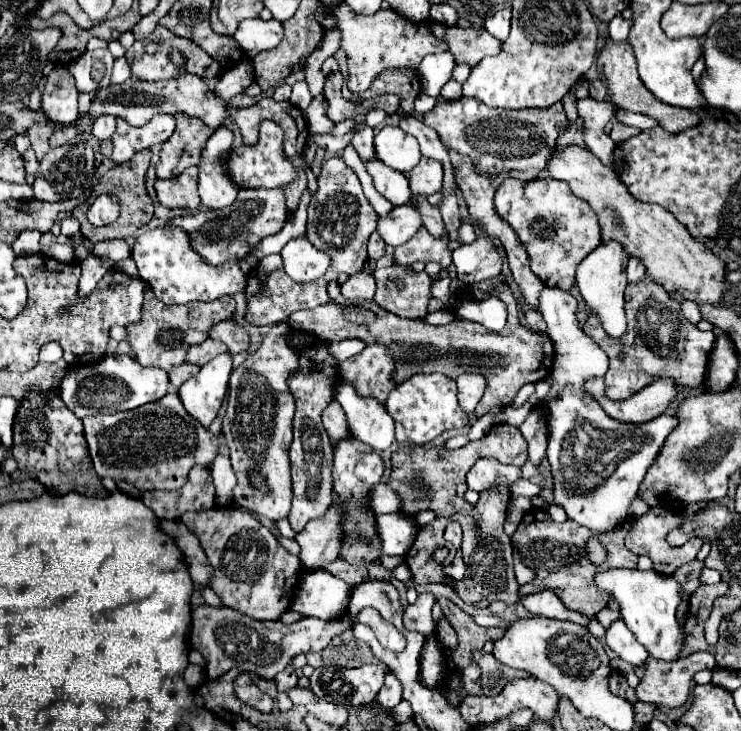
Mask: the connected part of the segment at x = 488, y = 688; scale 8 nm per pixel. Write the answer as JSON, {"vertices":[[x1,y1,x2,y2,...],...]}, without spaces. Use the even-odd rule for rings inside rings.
{"vertices":[[475,651,473,659,479,663,481,667,481,687,485,695,499,695,503,691,503,687,519,677,529,677,527,671,519,671,519,669,511,669,503,663,499,663,493,653,485,653,485,651]]}

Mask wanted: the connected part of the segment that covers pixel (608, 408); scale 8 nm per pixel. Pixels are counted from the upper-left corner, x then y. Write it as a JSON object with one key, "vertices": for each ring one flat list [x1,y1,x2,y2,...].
{"vertices":[[603,378,588,380,585,389,595,395,595,399,609,417,621,423,645,423,649,419,655,419,669,407,669,403,677,395,677,385,671,379,653,381,649,387,641,389,625,401,611,401,605,397]]}

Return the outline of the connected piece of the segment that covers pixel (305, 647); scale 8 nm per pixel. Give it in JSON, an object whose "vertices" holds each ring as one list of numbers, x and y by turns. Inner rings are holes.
{"vertices":[[199,605,191,611,191,643,195,643,193,647,203,655,205,659,205,671,207,671,207,677,209,681,215,681,219,679,221,675,225,675,229,669,233,667,239,667,243,671,249,671,249,673,257,673,265,679,273,679,279,671,283,671,291,659,299,653,309,653,309,651,323,651,329,641,343,633,345,629,351,627,351,619,347,615,343,615,341,619,335,619,335,621,321,621,321,619,315,619,315,617,305,617,297,623,283,623,283,621,257,621,241,611,235,611,231,607,211,607,211,605]]}

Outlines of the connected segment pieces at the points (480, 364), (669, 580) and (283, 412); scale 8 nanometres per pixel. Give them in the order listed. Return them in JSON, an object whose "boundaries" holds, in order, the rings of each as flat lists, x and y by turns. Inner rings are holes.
{"boundaries":[[[509,285,501,287,501,291,493,291,493,295,489,297,497,297,505,303,507,307,507,325,503,329,503,333,495,333,495,331,489,331,487,327,479,325,479,323,473,323,473,321,467,321,467,319,459,319,455,317,449,325,441,325,441,327,435,327,435,325,429,325,425,319,401,319,393,313,387,313,385,309,377,307,375,301,357,301,357,305,361,307,369,307,377,313,377,321,375,325,351,325,349,321,345,321,341,317,341,311,339,307,335,305,323,305,323,307,317,307,313,311,297,311,289,317,289,325,291,329,295,331,303,331,303,333,309,333,309,335,315,335,317,339,321,341,329,341,329,343,335,343,335,341,343,341,343,339,359,339,359,341,365,341,367,345,369,343,381,343,383,347,387,347,389,353,393,353,393,359,395,359,395,369,393,369,393,383,403,383,405,379,409,379,411,375,415,373,443,373,451,379,457,379,461,373,481,373,485,379,487,379,487,389,485,389,485,395,481,397,479,401,479,407,475,409,475,415,481,417,483,413,487,413,493,405,509,405,513,401,513,397,517,395,517,391,525,385,525,383,535,383,535,381,541,381,545,379,549,373,551,373,551,365,553,365,553,357,555,357,555,351,553,351,553,343,547,335,543,333,535,333,531,329,527,329,525,325,521,325,519,321,519,315,517,315,517,301,509,289]],[[607,569,595,575,597,589,609,593,621,611,623,621,635,633,637,641,649,651,651,657,671,661,683,645,683,627,675,619,675,611,683,601,681,585,671,575,661,575,653,569,649,571,629,571,629,569]],[[287,323,275,325,263,339,261,347,233,371,229,381,227,413,223,417,223,435,231,451,233,471,237,475,233,501,241,509,259,513,273,523,287,519,293,499,289,443,293,441,291,423,295,415,295,403,287,387,287,379,291,379,299,369,299,353,283,341,287,329],[251,471,257,471,267,481,267,493,249,483]]]}

